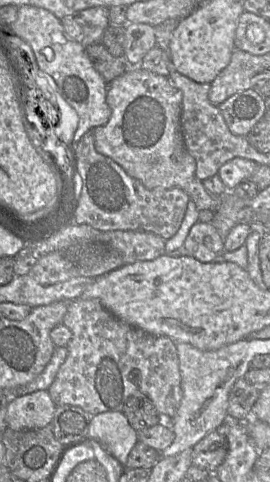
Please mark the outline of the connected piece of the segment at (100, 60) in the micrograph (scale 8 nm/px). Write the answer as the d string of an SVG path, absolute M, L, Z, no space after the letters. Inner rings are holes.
M102 42L87 46L85 52L106 83L110 83L126 71L140 68L140 65L132 66L125 56L115 57L110 54Z

